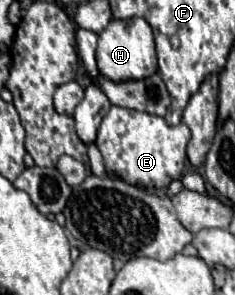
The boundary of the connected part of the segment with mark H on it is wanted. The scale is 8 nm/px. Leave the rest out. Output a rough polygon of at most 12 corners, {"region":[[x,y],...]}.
{"region":[[145,18],[111,20],[99,34],[97,66],[109,80],[157,72]]}

